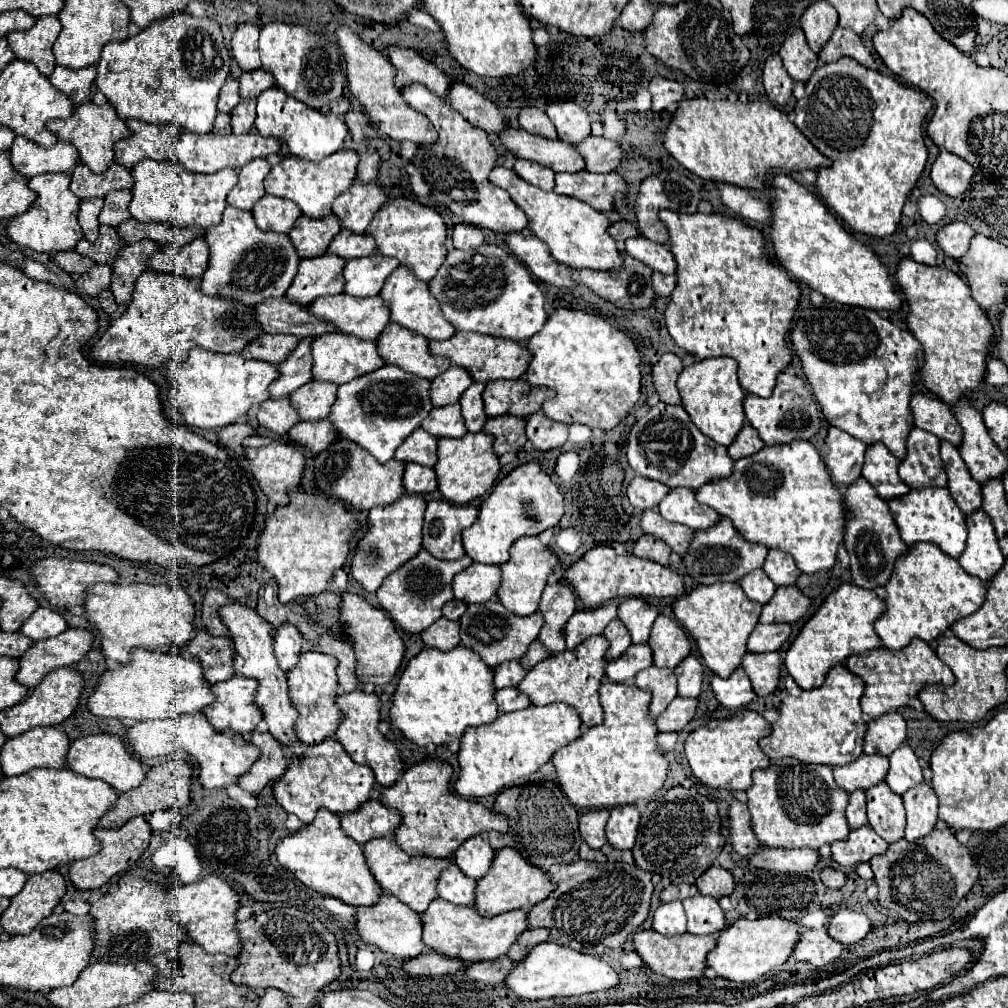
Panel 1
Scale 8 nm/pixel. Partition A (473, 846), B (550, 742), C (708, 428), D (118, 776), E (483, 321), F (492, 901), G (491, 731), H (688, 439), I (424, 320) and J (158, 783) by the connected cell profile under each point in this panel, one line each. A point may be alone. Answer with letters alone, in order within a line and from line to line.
A
B G
C
D
E
F
H
I
J

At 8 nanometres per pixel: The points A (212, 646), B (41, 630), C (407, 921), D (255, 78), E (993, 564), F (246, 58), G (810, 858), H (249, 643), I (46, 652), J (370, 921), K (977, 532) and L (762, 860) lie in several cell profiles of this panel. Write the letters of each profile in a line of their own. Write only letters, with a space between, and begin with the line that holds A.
A
B
C J
D
E K
F
G L
H
I

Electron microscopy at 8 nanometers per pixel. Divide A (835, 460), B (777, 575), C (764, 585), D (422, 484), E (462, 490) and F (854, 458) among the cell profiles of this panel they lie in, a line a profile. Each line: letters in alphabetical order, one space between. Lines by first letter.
A F
B
C
D
E

